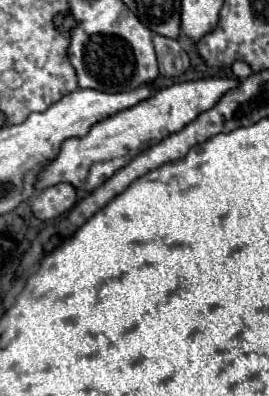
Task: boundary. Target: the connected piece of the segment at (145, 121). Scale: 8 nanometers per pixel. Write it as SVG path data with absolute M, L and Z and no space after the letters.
M202 78L192 82L180 82L154 92L154 96L138 102L136 106L122 110L98 124L84 138L72 138L62 144L62 150L56 160L52 160L46 170L40 174L36 184L38 190L44 190L52 184L68 182L76 190L92 192L100 184L104 184L116 170L128 164L136 154L154 146L162 138L178 132L186 124L190 124L200 112L212 108L226 92L234 90L240 82L234 78Z

